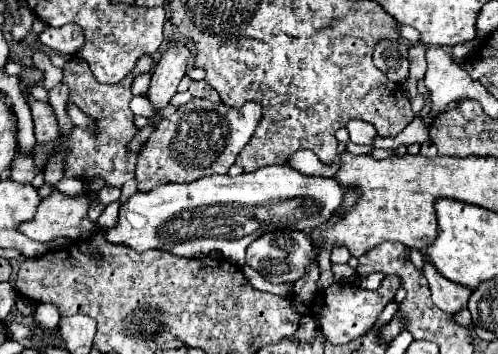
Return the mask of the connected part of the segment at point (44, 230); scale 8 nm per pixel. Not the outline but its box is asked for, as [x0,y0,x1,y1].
[18,189,96,243]

